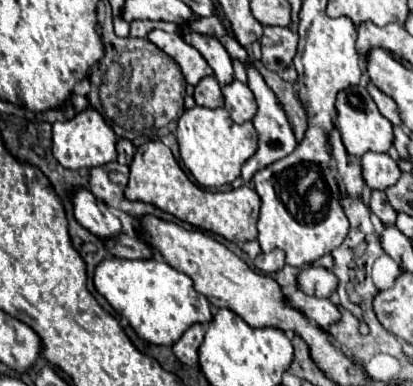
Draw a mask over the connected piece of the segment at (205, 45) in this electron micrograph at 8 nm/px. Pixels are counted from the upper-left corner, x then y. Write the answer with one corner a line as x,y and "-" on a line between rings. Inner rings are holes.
182,29
182,35
186,37
186,41
190,41
190,45
194,45
202,53
202,57
206,57
206,63
214,69
214,75
220,85
232,83
234,79
232,59
218,39
198,37
198,33
186,33
186,29

